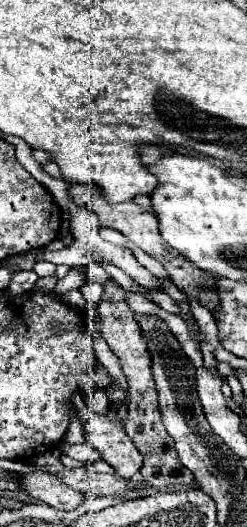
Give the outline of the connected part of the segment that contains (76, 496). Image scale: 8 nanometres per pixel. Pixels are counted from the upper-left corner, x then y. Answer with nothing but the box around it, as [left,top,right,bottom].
[23,473,85,511]

